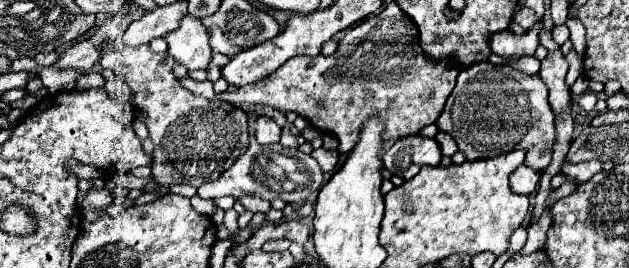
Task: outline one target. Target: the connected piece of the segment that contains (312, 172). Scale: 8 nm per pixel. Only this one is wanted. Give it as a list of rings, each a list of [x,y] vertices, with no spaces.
[[[249,116],[249,136],[251,144],[247,152],[231,166],[227,172],[221,174],[219,180],[207,182],[199,188],[199,198],[217,198],[217,196],[233,196],[241,198],[245,194],[259,196],[263,200],[281,198],[287,204],[301,204],[309,200],[319,188],[323,186],[323,170],[319,168],[313,156],[307,156],[299,150],[285,148],[281,144],[261,146],[255,142],[255,116]]]

